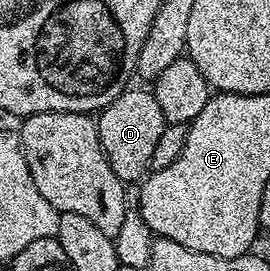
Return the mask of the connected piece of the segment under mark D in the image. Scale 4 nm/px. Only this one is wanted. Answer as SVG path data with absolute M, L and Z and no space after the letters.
M126 89L114 101L110 101L110 105L106 105L96 119L98 137L106 153L106 161L110 161L110 169L114 169L116 176L128 185L143 180L149 174L150 156L166 125L162 105L158 105L155 94L151 90L132 90Z

